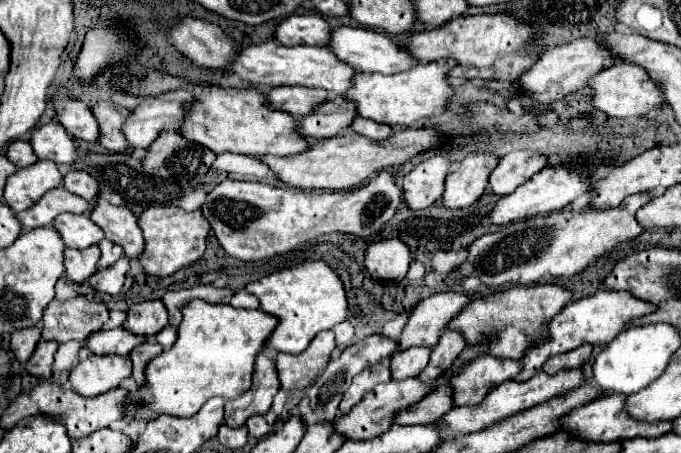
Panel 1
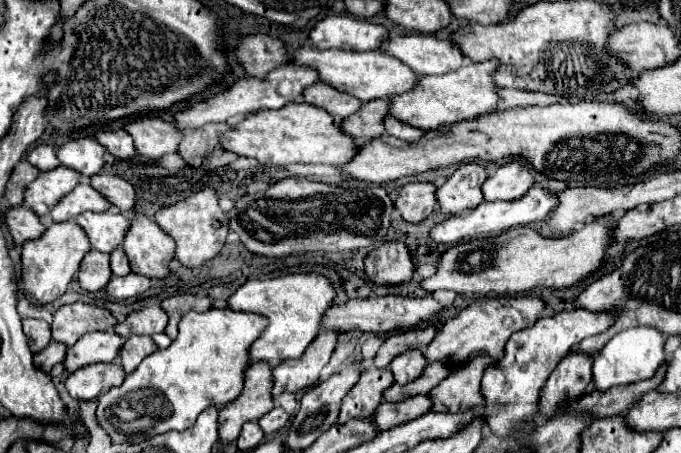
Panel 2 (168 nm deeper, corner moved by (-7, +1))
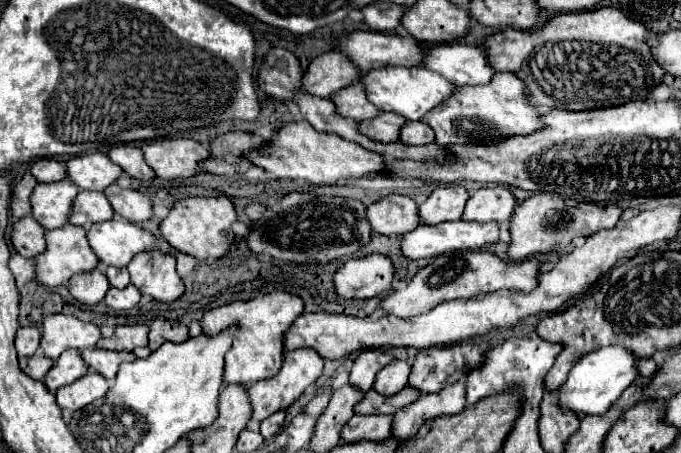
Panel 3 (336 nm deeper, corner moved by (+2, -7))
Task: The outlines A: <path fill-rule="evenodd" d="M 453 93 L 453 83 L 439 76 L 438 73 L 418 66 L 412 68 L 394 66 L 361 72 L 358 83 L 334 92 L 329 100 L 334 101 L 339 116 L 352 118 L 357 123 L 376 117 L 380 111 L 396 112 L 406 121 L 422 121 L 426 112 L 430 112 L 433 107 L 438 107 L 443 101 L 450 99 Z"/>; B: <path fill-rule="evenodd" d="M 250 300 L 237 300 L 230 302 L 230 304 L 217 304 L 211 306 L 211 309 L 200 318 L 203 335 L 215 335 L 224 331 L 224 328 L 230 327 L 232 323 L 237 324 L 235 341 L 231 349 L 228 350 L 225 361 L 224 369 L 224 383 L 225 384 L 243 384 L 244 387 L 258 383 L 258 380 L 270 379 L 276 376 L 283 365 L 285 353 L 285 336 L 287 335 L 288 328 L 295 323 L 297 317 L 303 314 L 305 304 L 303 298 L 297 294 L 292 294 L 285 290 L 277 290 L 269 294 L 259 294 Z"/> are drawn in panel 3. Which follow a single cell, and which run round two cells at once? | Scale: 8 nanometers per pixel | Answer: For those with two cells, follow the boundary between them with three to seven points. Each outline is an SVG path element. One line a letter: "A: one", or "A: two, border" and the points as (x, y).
A: two, border (358, 83), (365, 91), (366, 98), (379, 111)
B: one

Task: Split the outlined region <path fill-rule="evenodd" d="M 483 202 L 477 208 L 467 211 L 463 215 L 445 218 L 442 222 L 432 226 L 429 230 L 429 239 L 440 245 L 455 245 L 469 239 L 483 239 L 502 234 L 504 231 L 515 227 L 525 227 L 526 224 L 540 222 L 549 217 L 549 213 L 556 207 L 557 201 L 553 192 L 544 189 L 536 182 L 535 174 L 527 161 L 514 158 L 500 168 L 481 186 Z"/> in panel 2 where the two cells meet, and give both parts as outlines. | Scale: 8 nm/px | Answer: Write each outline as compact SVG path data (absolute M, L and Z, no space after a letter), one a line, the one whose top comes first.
M514 158L500 168L481 186L483 201L518 200L536 183L535 174L527 161Z
M536 182L528 190L528 193L518 200L483 201L472 211L445 218L442 222L432 226L429 230L429 239L433 243L451 246L469 239L498 236L508 229L525 227L526 224L534 224L534 222L540 222L544 225L544 220L549 217L549 213L556 207L556 204L557 201L554 199L553 192L544 189L540 183Z

